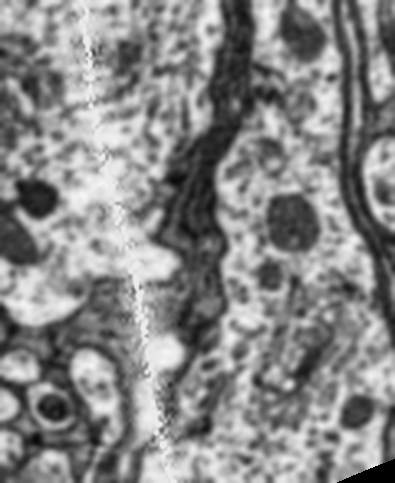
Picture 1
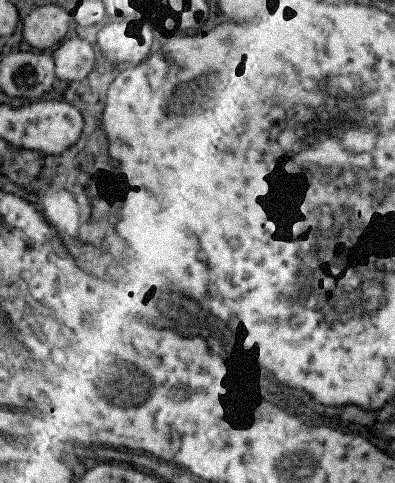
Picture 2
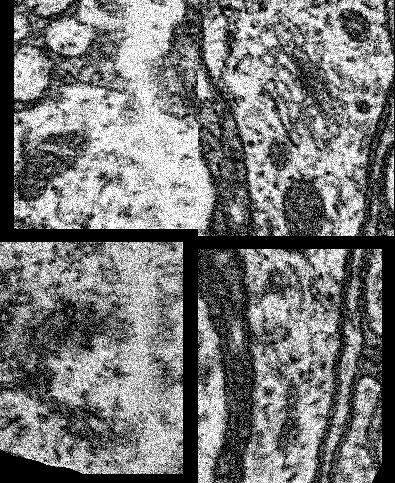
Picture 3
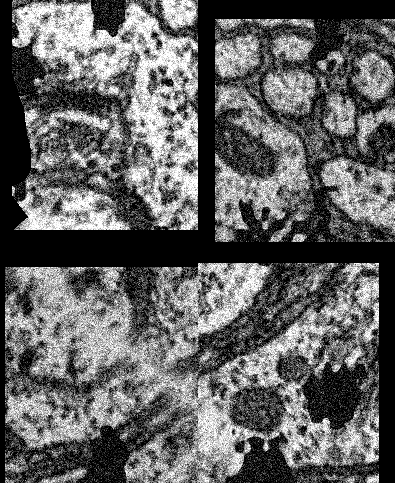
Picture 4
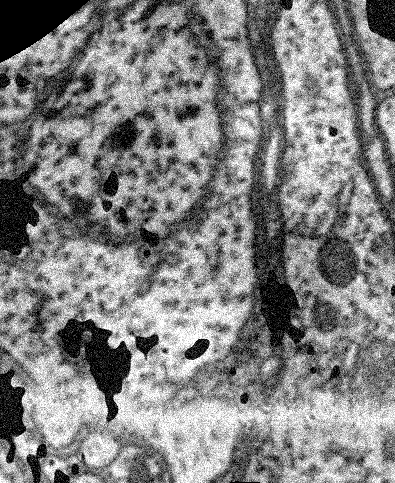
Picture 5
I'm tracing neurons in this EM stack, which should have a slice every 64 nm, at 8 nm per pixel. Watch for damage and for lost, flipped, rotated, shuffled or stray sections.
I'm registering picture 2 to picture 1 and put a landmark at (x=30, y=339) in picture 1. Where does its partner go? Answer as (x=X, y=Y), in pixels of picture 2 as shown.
(x=98, y=78)

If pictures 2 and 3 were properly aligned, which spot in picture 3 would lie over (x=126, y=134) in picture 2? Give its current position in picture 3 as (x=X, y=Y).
(x=116, y=118)

